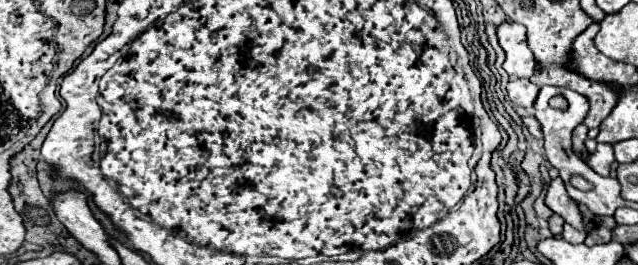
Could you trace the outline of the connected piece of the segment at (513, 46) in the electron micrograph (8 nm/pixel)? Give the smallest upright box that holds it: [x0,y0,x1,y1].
[497,22,535,78]

